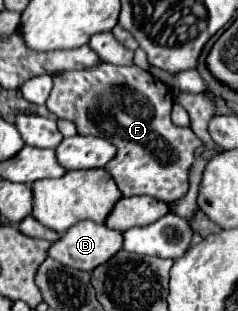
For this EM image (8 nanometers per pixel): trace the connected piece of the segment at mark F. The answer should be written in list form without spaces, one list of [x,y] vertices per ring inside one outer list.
[[[101,63],[85,71],[65,71],[63,75],[53,75],[53,91],[47,99],[47,109],[57,117],[71,119],[81,135],[101,135],[117,147],[115,159],[107,163],[105,171],[115,179],[119,191],[125,197],[149,195],[165,203],[181,199],[189,189],[189,173],[195,163],[195,149],[203,147],[203,141],[191,131],[191,127],[177,127],[171,121],[173,91],[153,77],[149,71],[139,67],[117,67],[111,63]]]

